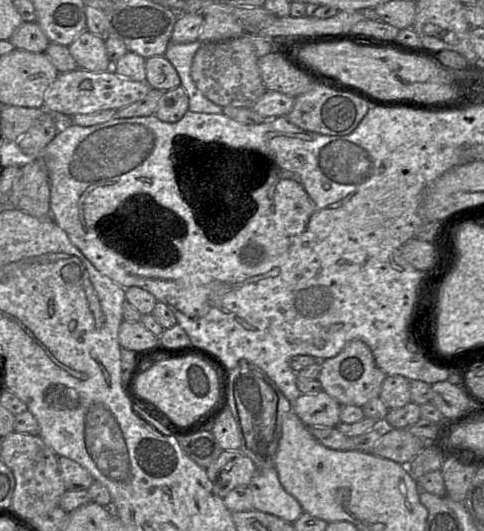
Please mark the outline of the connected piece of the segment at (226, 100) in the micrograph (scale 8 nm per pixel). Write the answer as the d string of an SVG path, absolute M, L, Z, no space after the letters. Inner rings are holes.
M246 34L226 41L203 43L194 55L191 77L203 95L217 105L253 107L267 91L258 59L252 37Z

